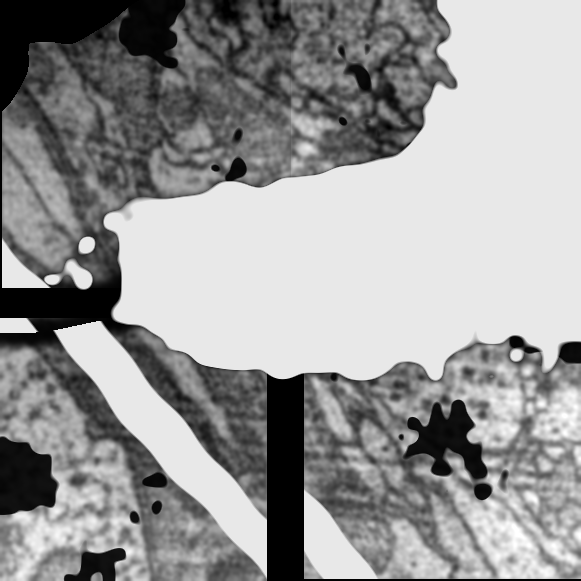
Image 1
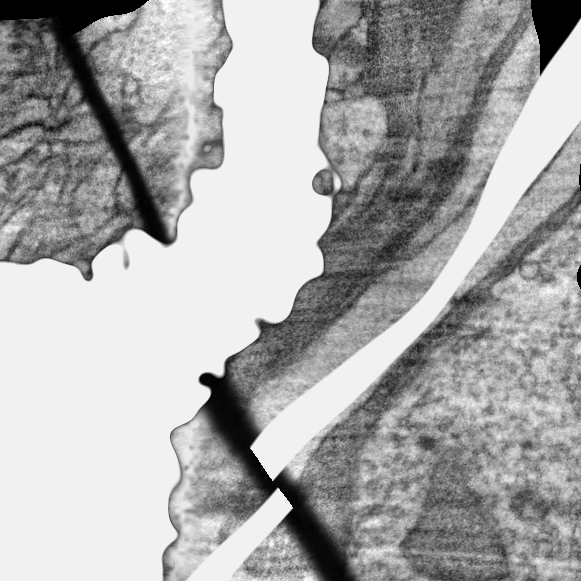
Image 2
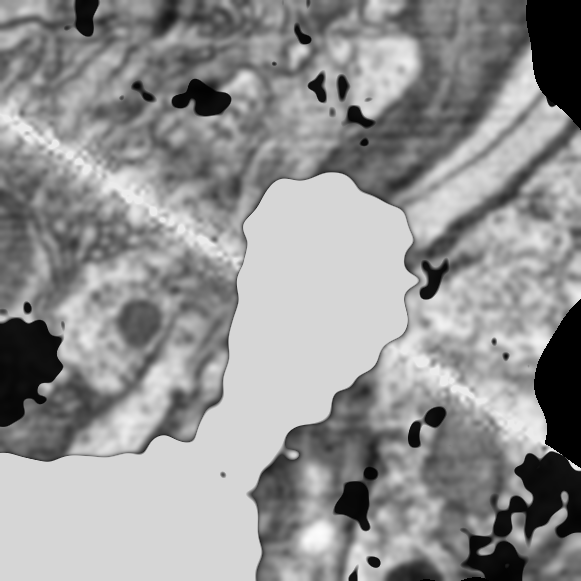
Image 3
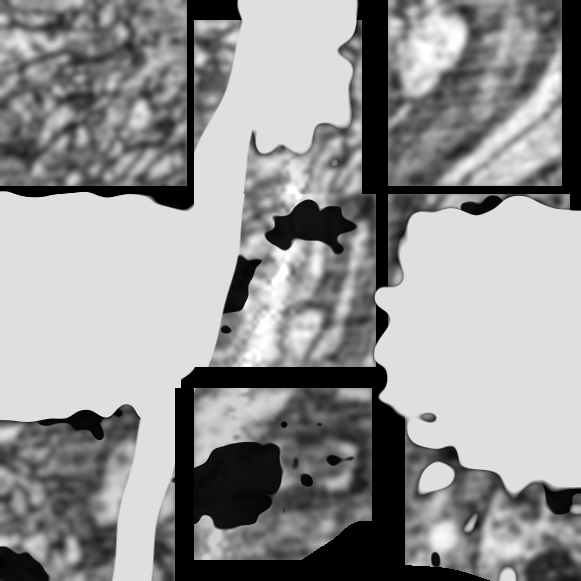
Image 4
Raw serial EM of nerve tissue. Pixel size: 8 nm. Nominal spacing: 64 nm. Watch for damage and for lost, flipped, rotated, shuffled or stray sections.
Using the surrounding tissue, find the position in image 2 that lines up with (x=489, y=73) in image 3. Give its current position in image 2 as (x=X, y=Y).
(x=453, y=127)

